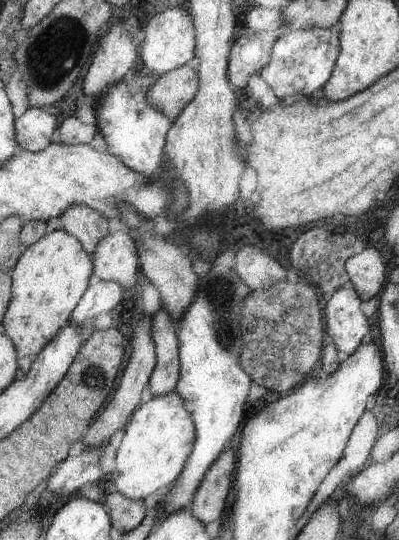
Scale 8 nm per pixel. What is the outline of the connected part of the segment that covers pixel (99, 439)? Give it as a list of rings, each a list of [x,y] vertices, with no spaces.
[[[135,315],[133,317],[130,361],[127,364],[126,371],[123,372],[122,380],[119,381],[119,387],[115,390],[115,395],[111,398],[111,405],[99,414],[98,419],[91,425],[87,437],[84,437],[83,445],[85,447],[101,448],[104,444],[109,443],[113,433],[117,433],[119,429],[123,429],[129,423],[137,403],[141,401],[141,391],[147,387],[147,381],[150,381],[151,372],[154,371],[157,363],[157,350],[155,349],[151,325],[153,315],[149,318],[141,318]]]

